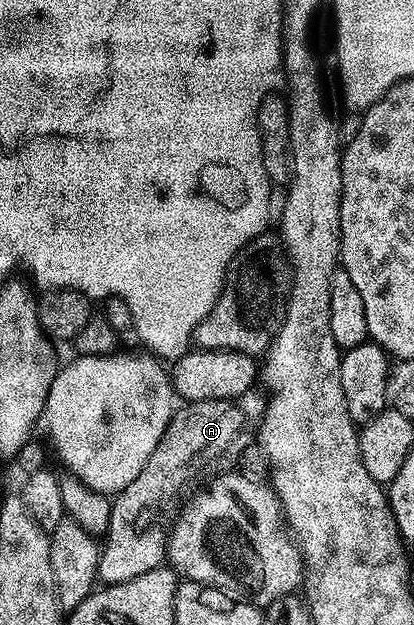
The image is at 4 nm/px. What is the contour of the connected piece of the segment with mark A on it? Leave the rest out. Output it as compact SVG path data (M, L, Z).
M251 390L243 393L237 399L186 402L181 405L185 407L178 406L174 410L163 437L159 437L159 441L155 445L155 453L151 453L151 457L147 457L147 465L143 465L143 469L139 469L139 477L135 477L135 481L131 481L131 485L118 491L112 500L111 521L108 531L103 536L101 560L97 562L97 577L102 584L131 581L131 577L139 577L139 573L147 573L166 562L167 523L165 527L165 515L161 510L176 497L181 483L187 482L196 471L201 471L204 467L232 468L229 466L252 443L254 446L261 418L265 415L266 404L266 400L260 399L257 394L256 390Z

